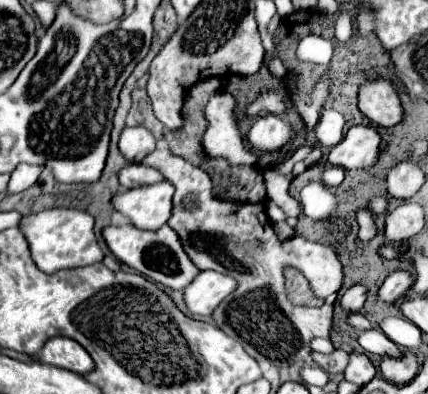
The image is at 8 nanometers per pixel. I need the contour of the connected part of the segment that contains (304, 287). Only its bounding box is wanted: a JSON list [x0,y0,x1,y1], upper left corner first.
[284,267,322,307]

